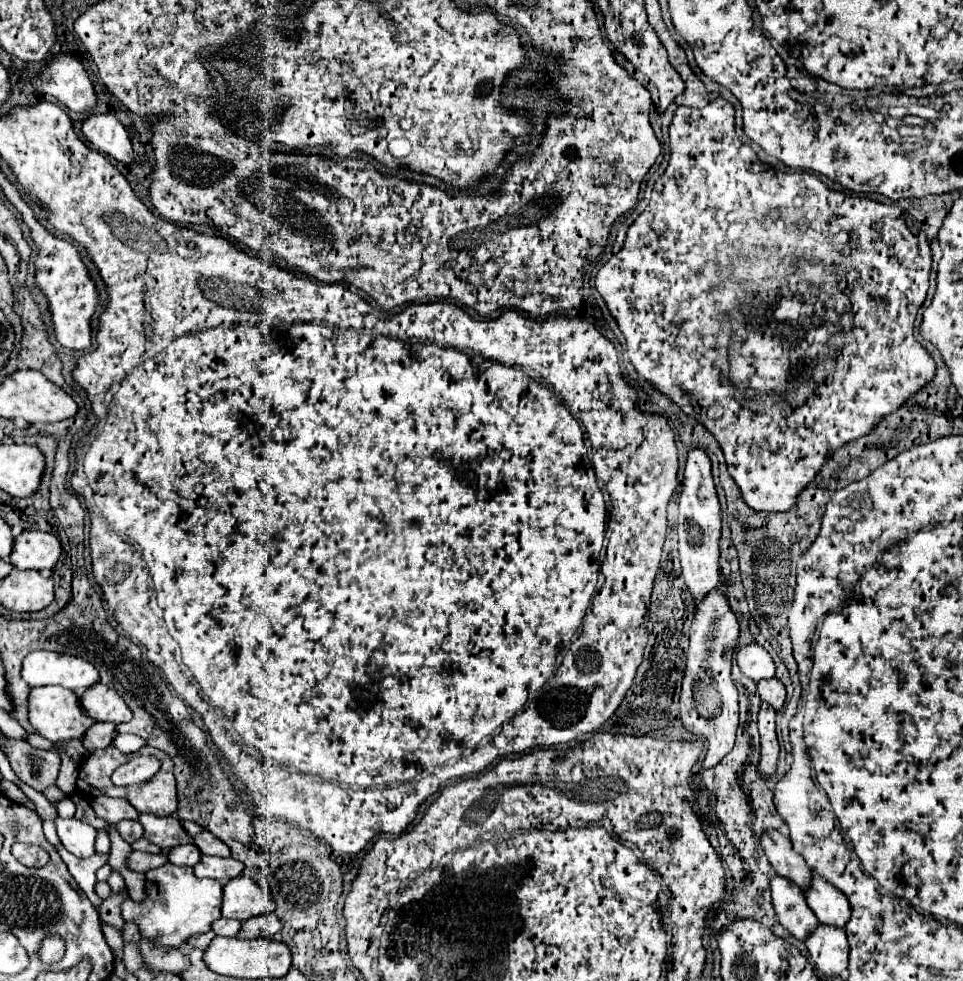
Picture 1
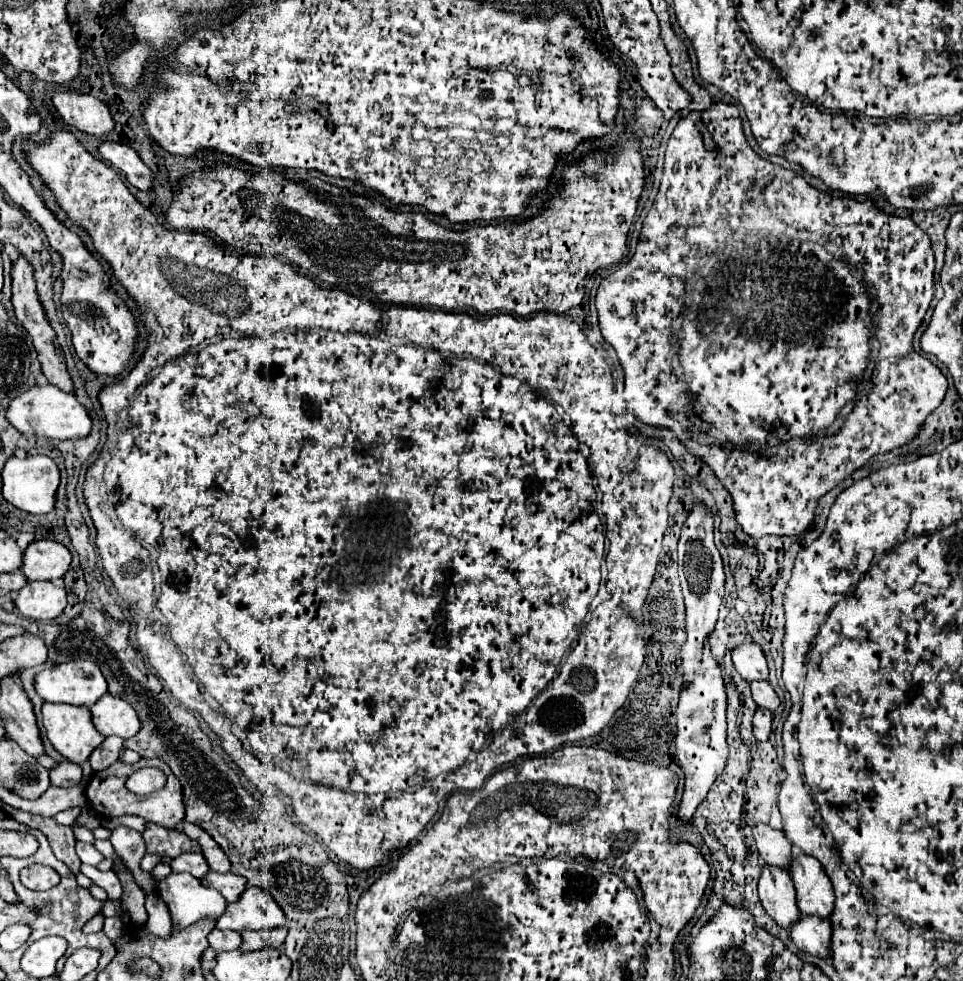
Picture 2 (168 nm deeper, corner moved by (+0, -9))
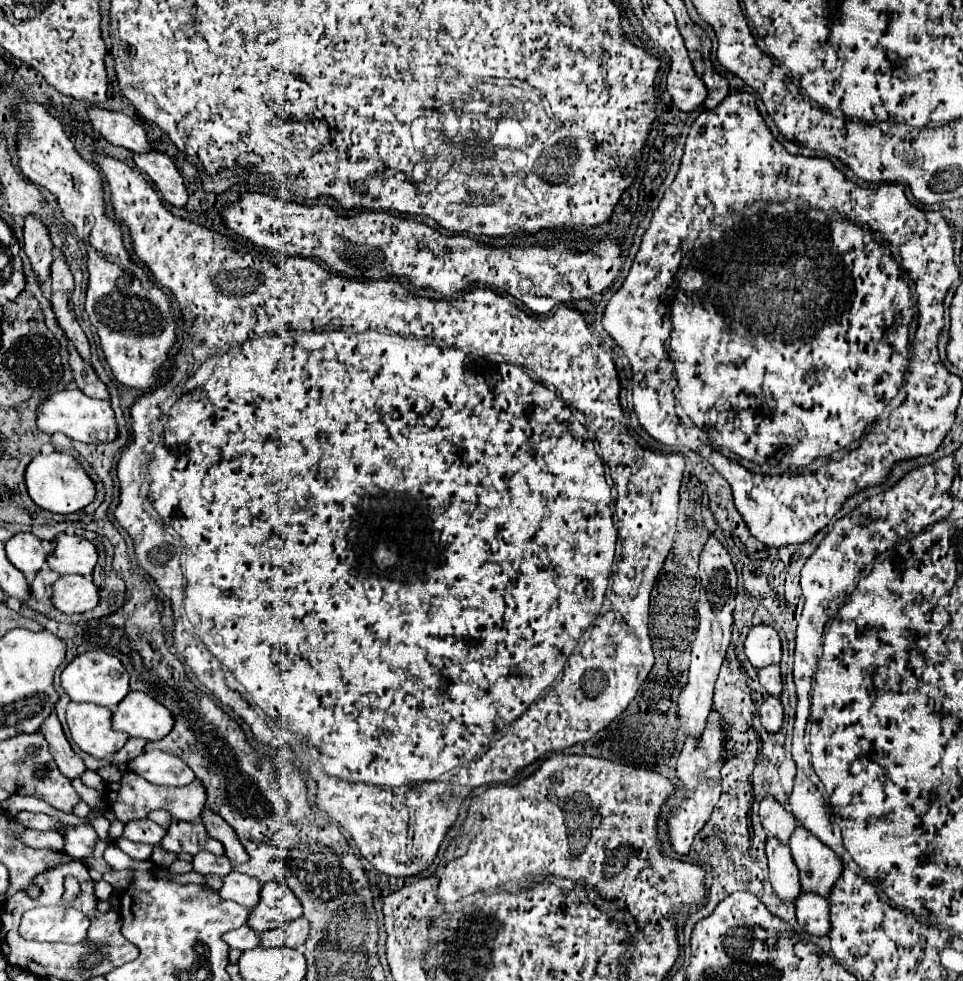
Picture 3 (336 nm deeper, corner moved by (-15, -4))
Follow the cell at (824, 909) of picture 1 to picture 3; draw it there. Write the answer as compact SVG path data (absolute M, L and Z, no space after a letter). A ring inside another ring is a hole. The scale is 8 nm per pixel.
M802 825L796 827L788 847L792 849L794 863L800 869L802 891L830 897L836 879L842 875L842 859Z

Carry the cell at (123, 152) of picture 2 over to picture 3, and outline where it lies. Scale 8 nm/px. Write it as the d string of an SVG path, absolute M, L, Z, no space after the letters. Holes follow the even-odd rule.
M148 151L148 153L132 153L132 159L142 173L146 173L152 183L162 191L164 199L172 203L174 207L184 207L186 205L186 187L184 181L172 163L170 157L158 151Z

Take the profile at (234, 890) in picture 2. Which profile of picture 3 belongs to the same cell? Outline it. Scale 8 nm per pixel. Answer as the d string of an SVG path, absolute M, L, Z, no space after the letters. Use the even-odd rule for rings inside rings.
M230 871L224 877L224 885L220 889L220 897L236 901L248 909L252 909L254 905L258 905L258 895L260 895L260 879L238 873L238 871Z

